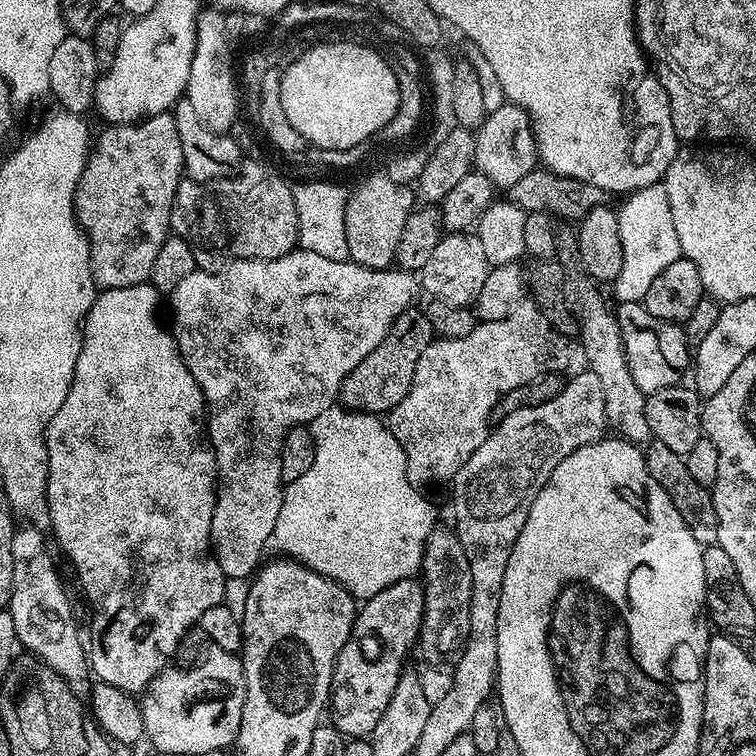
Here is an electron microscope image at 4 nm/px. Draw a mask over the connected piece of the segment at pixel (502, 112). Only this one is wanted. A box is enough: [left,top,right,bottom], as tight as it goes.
[475,102,538,190]

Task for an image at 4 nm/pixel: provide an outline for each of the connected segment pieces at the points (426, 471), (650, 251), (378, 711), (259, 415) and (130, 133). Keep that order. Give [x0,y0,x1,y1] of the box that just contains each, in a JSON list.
[[387,302,565,493],[611,183,681,303],[328,578,424,737],[170,246,418,580],[72,111,185,290]]

